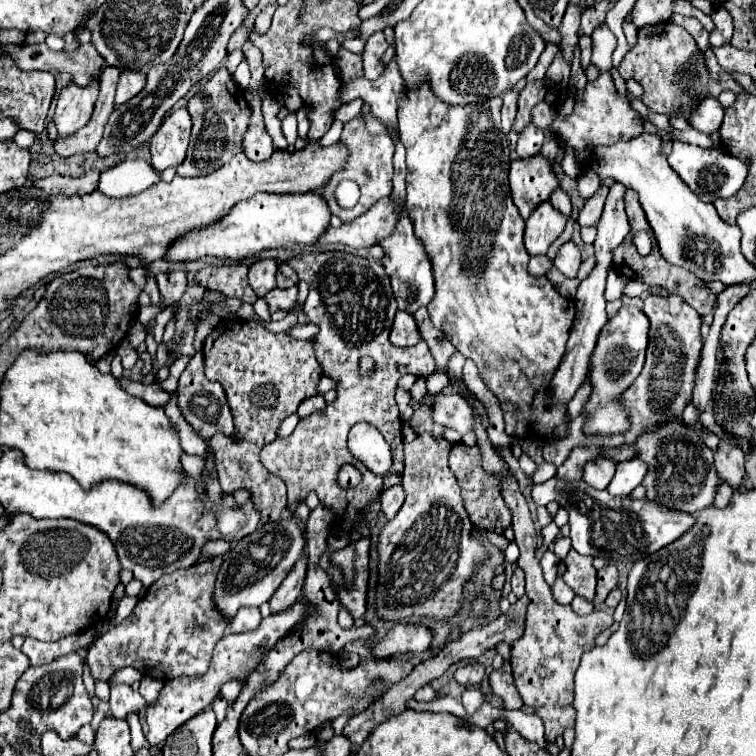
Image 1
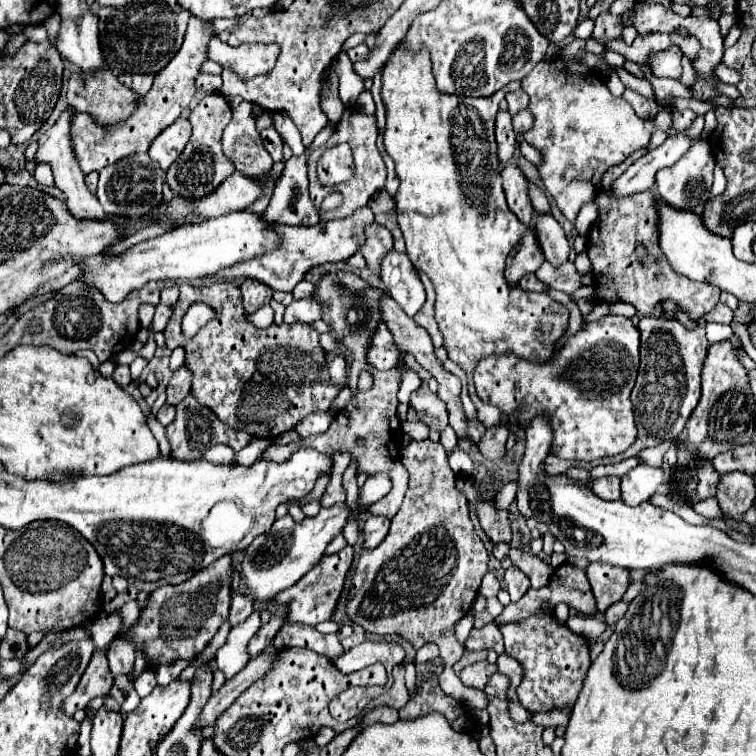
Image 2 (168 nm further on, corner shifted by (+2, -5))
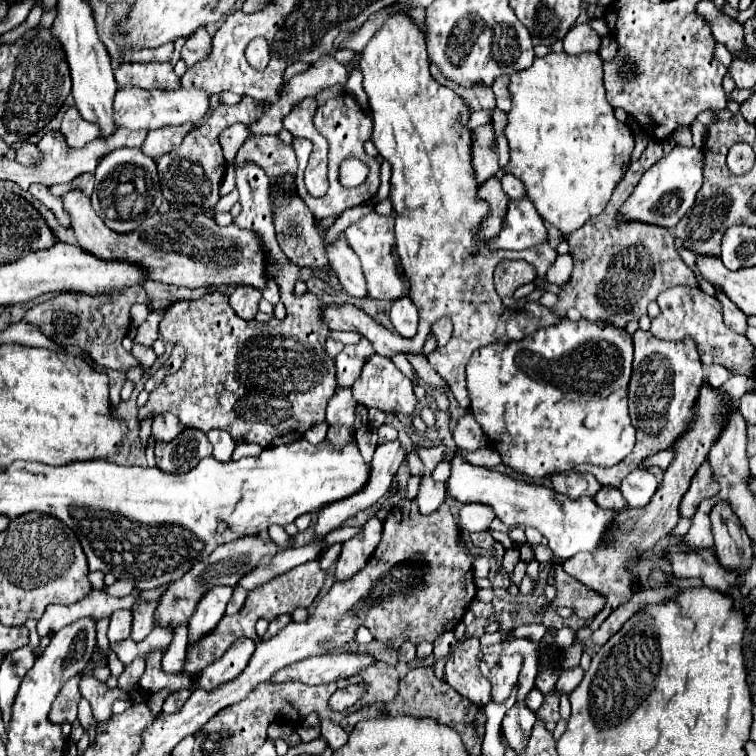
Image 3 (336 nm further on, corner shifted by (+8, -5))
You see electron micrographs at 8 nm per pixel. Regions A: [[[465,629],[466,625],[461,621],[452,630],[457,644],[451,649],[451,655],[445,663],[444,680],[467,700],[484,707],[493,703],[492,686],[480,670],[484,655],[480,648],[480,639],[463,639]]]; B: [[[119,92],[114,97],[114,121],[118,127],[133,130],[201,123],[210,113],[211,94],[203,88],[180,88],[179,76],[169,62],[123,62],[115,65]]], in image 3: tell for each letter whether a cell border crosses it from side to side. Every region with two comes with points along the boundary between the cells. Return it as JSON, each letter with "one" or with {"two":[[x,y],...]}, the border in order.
{"A":"one","B":{"two":[[119,88],[126,85],[148,89],[179,88]]}}

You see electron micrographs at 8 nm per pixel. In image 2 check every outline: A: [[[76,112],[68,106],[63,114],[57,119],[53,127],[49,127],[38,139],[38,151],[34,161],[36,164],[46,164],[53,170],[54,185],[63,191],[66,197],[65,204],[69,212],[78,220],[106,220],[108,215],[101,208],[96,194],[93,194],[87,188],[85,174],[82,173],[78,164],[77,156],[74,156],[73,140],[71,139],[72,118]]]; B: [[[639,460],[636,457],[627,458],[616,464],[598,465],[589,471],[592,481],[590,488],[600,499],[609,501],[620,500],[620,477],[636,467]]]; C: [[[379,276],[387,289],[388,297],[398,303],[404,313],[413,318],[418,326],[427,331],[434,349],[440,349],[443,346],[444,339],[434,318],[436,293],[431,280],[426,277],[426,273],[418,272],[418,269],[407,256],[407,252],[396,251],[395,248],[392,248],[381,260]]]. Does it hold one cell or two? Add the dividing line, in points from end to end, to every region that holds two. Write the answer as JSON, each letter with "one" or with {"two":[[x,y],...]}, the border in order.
{"A":"one","B":{"two":[[619,477],[616,475],[604,475],[592,480]]},"C":{"two":[[419,272],[418,274],[425,291],[425,299],[418,311],[411,317]]}}

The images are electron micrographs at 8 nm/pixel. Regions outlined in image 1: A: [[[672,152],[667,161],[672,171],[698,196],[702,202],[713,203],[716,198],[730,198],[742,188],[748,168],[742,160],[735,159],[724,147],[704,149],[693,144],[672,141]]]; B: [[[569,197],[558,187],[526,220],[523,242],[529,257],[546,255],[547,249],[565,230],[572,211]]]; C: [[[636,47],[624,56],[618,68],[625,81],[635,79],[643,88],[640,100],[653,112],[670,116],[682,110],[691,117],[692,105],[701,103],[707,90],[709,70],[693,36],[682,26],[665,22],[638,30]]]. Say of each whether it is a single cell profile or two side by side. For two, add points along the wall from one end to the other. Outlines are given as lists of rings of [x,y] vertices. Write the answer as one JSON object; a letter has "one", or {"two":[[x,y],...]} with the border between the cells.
{"A":"one","B":{"two":[[547,202],[557,210],[567,217]]},"C":"one"}

